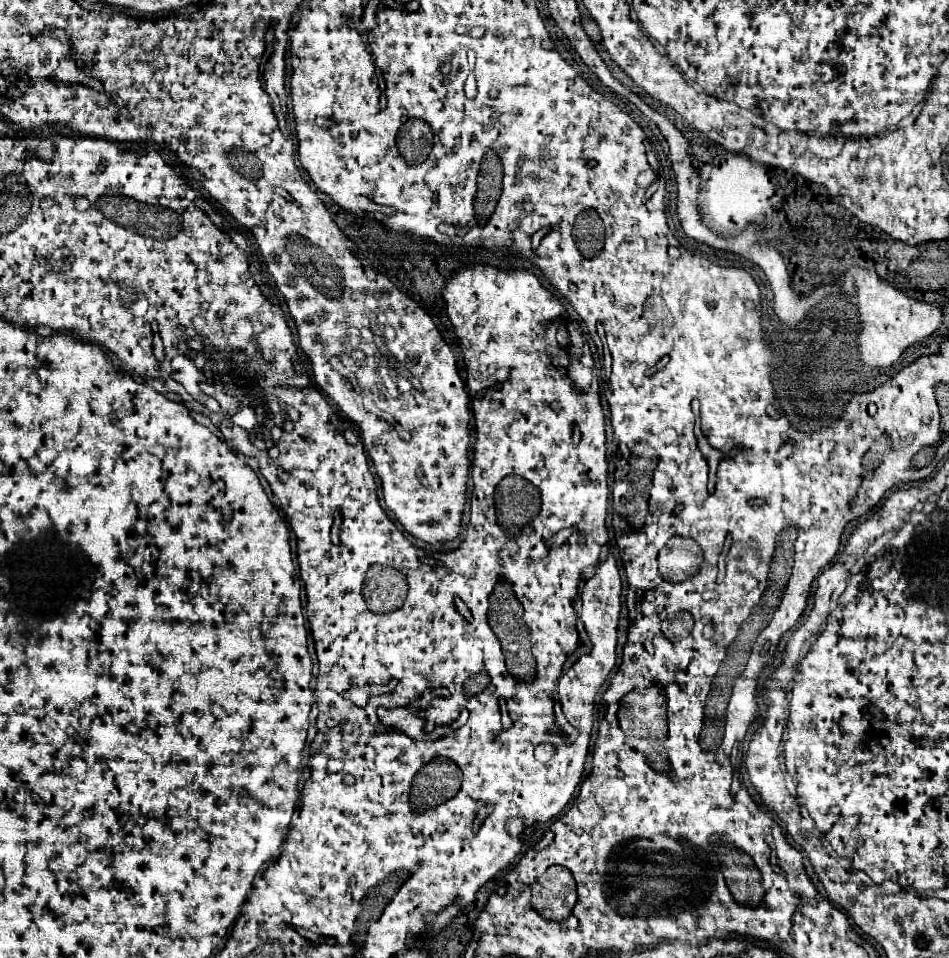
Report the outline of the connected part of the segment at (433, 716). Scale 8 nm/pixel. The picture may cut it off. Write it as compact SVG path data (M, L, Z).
M436 697L430 707L422 713L422 717L426 719L426 731L432 731L434 725L450 723L458 717L458 699Z

